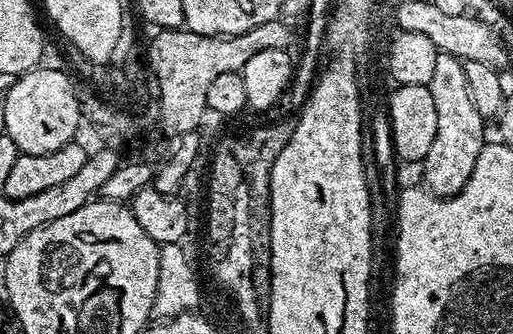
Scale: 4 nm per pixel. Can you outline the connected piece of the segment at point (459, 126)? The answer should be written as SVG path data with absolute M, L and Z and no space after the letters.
M438 52L435 70L431 73L431 82L428 85L431 98L435 98L435 138L423 161L423 184L435 196L456 196L471 178L471 170L475 170L475 158L479 158L482 146L487 143L487 120L482 109L471 98L465 61L461 57Z

